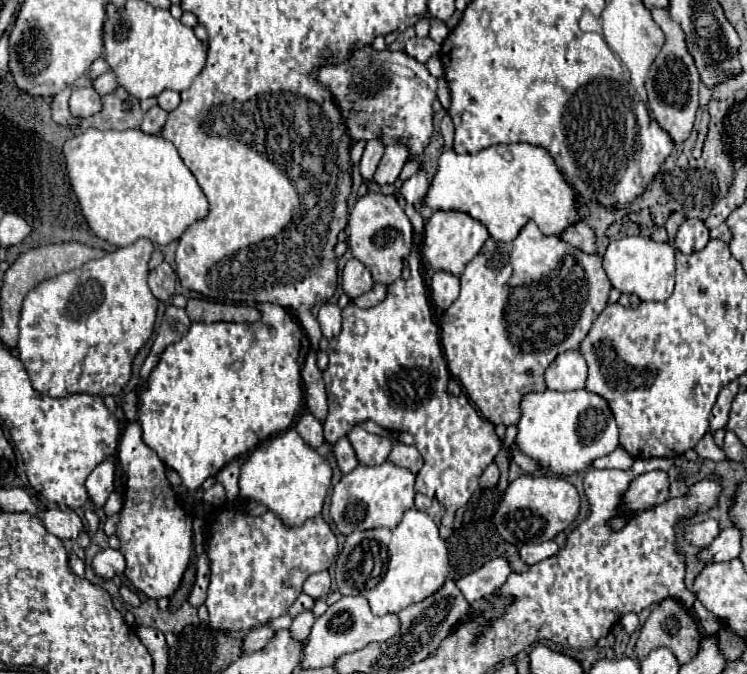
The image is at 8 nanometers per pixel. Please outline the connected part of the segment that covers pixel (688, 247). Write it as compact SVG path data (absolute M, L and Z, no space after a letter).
M685 219L683 225L677 231L675 247L683 255L691 255L695 251L701 251L709 241L709 229L701 219Z

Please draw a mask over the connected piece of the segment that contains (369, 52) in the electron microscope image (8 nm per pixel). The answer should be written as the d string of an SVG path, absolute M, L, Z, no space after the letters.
M371 45L353 49L341 63L323 63L317 69L317 81L331 93L345 121L351 141L379 139L383 145L405 143L409 161L423 155L433 135L433 101L437 97L437 79L427 67L405 51L375 51Z

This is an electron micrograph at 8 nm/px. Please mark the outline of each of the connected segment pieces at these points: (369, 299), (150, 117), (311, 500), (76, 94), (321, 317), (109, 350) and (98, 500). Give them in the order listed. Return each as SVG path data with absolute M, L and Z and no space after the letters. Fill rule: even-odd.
M375 283L371 291L367 291L365 295L361 295L357 299L353 299L353 303L357 307L375 307L375 305L379 305L385 299L385 295L387 295L387 285Z
M159 105L157 107L151 107L147 113L145 113L145 119L143 119L143 123L141 123L141 131L143 133L149 133L149 135L157 135L157 133L161 133L161 129L163 129L163 125L165 125L165 121L167 121L167 111L165 109L161 109Z
M289 429L277 437L265 439L241 465L239 495L265 505L273 511L285 527L299 527L307 519L321 515L325 495L331 487L329 463L311 449L295 429Z
M75 87L69 97L71 113L77 117L91 117L99 111L101 97L93 87Z
M323 303L317 313L317 321L321 325L321 333L327 339L333 339L341 333L341 309L337 305Z
M139 239L129 247L121 247L101 259L87 261L83 267L45 279L35 285L23 299L19 315L19 359L25 365L33 389L49 397L69 397L73 393L87 395L119 395L131 379L131 365L137 351L149 341L157 319L159 301L153 293L145 293L145 271L153 243Z
M109 455L93 469L93 473L87 479L87 491L95 507L105 505L109 493L113 491L113 481L115 481L115 457Z

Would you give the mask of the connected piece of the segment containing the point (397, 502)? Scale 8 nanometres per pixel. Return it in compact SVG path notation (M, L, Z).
M389 461L381 465L357 465L351 473L343 475L343 479L333 487L331 495L331 519L337 525L339 533L351 535L353 531L365 531L365 529L377 529L387 527L393 529L403 513L413 507L415 499L415 475L409 469L397 467Z

